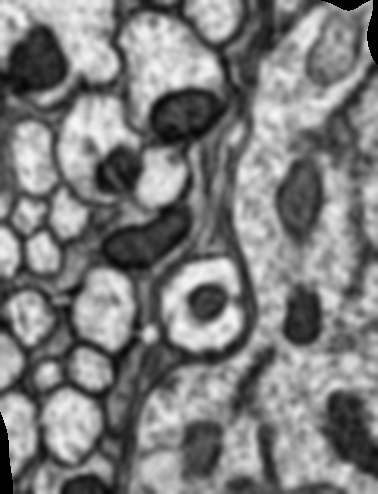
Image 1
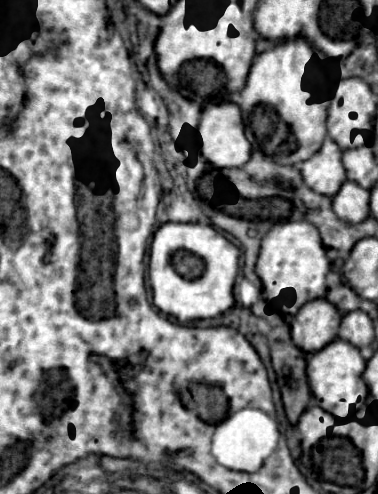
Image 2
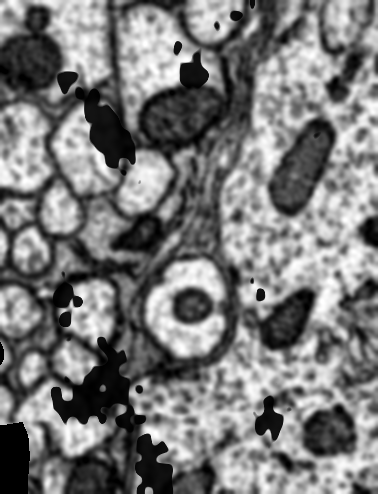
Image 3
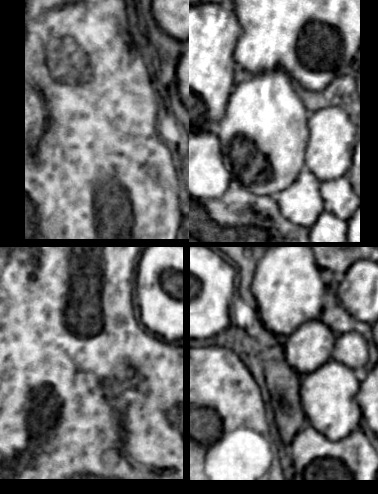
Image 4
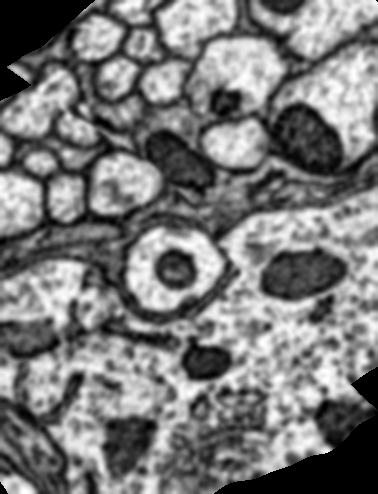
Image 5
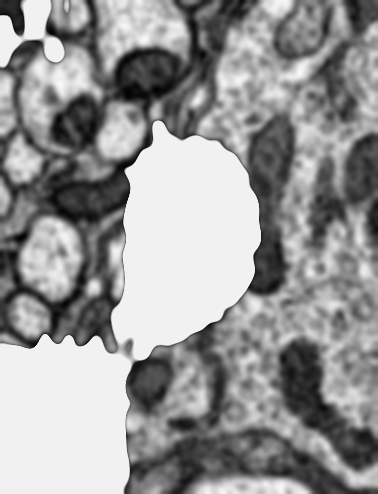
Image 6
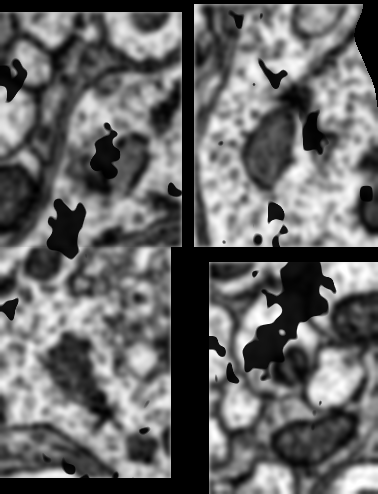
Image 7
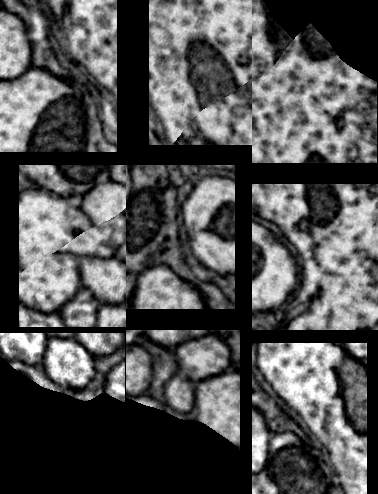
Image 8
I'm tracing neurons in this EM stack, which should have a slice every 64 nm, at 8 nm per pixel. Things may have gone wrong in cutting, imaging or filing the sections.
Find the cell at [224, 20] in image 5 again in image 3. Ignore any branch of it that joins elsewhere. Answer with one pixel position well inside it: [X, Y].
[15, 154]

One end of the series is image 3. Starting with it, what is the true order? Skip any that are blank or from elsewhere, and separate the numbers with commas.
3, 8, 5, 7, 1, 6, 4, 2

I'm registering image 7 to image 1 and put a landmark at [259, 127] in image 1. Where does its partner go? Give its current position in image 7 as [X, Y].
[234, 79]

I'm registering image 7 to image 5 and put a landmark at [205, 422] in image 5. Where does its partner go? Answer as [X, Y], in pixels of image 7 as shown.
[93, 293]

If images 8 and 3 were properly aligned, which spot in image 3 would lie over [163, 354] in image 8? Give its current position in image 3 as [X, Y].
[52, 329]

